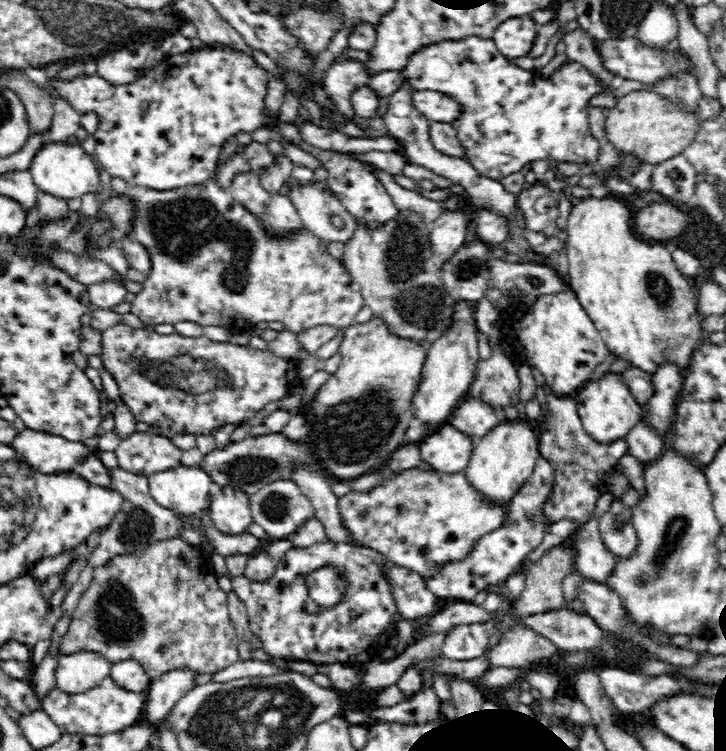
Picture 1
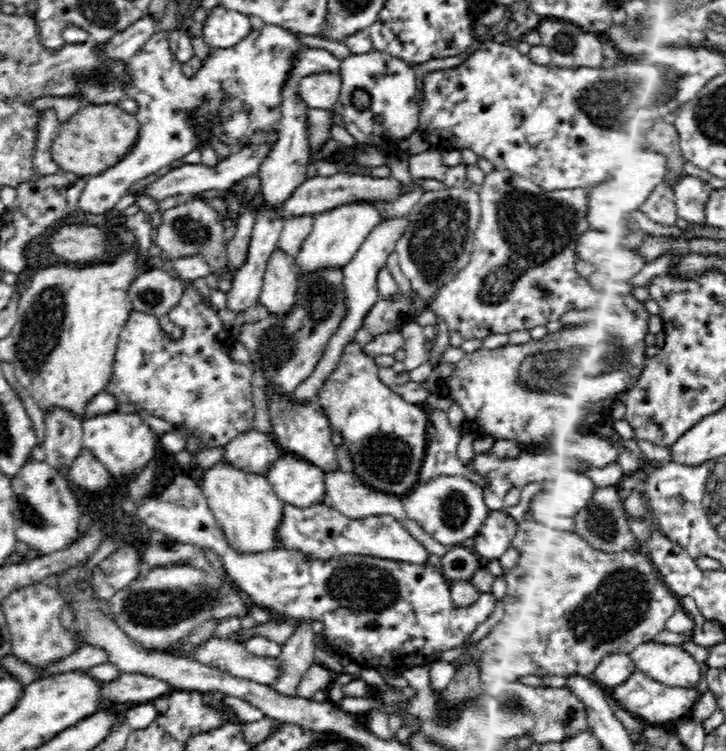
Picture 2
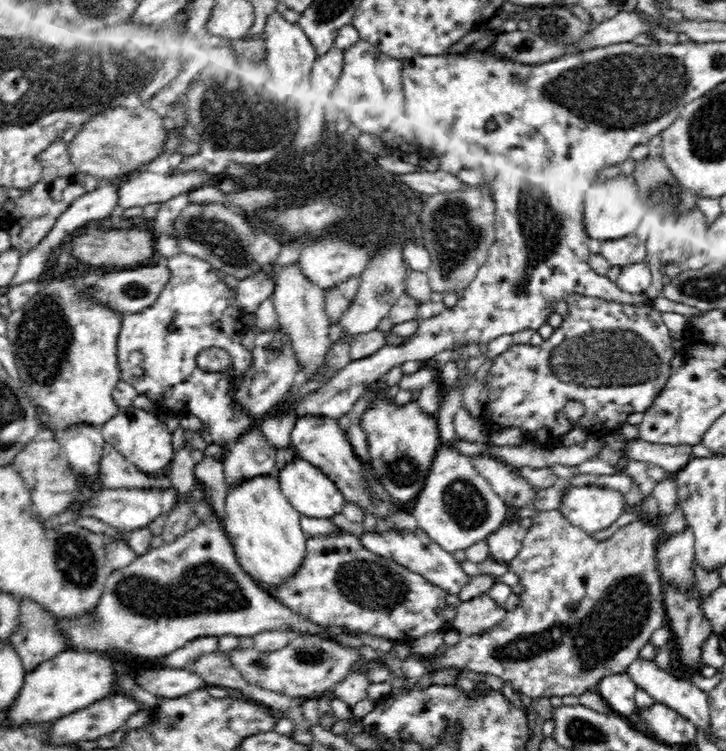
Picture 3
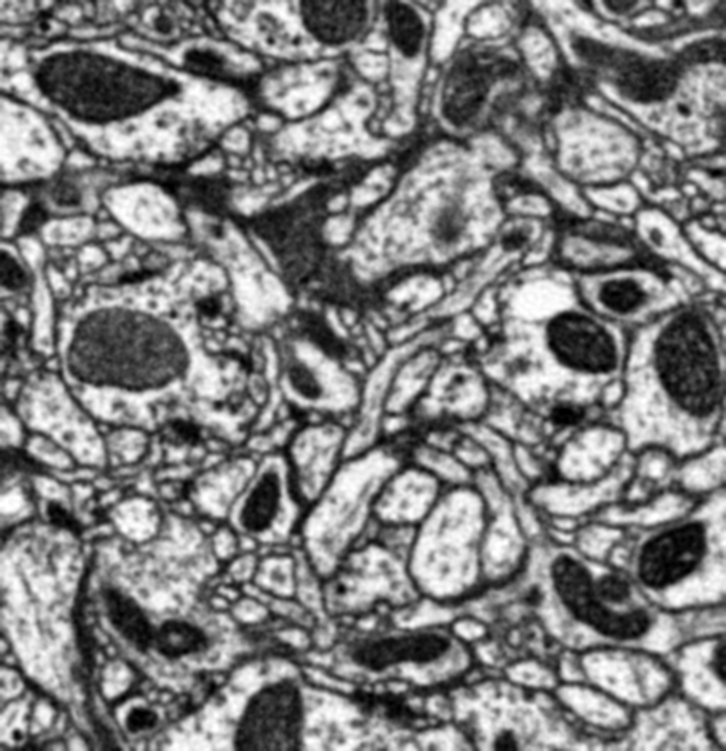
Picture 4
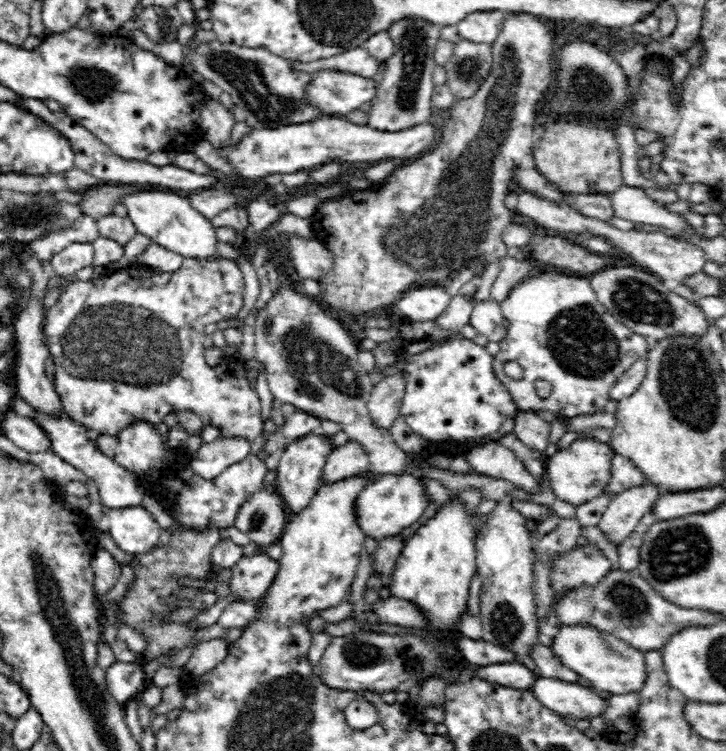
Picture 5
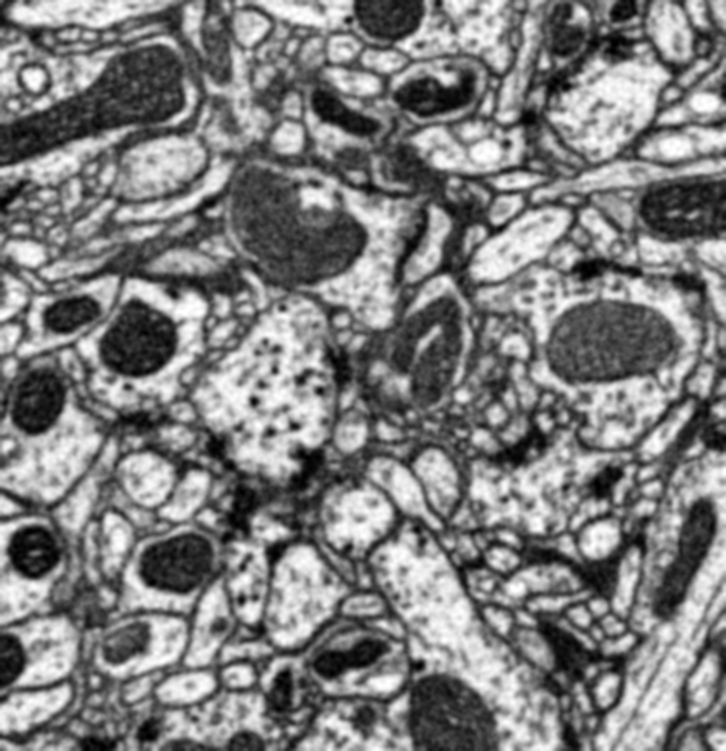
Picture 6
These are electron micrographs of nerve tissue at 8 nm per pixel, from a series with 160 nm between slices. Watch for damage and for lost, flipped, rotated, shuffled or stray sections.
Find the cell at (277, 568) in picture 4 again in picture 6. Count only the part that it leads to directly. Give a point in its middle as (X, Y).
(486, 587)

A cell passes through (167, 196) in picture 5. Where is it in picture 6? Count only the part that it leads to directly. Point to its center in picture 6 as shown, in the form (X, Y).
(528, 238)

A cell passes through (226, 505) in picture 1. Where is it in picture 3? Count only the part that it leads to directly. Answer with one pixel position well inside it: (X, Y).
(504, 545)

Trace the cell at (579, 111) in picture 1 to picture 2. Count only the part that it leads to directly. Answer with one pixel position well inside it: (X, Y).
(239, 89)

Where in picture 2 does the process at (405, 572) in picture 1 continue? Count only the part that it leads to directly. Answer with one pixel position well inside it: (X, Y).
(297, 656)

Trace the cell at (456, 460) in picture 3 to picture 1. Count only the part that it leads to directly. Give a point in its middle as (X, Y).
(278, 508)

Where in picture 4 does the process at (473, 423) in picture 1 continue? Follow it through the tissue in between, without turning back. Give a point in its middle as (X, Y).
(502, 546)

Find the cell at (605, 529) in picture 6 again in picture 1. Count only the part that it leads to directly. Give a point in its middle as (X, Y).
(184, 490)

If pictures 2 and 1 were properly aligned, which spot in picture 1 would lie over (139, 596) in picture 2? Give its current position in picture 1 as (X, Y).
(585, 590)

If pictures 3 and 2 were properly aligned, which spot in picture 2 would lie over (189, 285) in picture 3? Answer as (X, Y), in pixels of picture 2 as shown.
(182, 294)

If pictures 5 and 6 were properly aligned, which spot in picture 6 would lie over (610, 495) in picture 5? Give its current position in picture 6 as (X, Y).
(115, 495)

